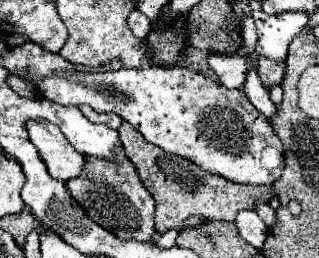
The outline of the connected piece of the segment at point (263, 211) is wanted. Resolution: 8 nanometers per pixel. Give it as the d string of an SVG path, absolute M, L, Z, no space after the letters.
M261 203L261 207L257 207L257 215L263 219L263 223L269 227L269 229L273 229L275 227L275 209L271 209L269 205L265 205L265 203Z

